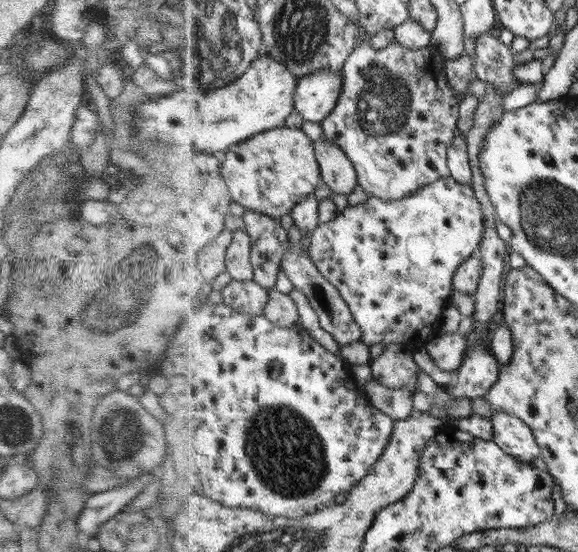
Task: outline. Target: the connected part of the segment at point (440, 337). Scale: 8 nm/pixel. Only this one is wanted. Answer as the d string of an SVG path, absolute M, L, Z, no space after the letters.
M461 331L445 332L432 336L425 344L432 361L442 371L456 371L463 362L466 336Z

